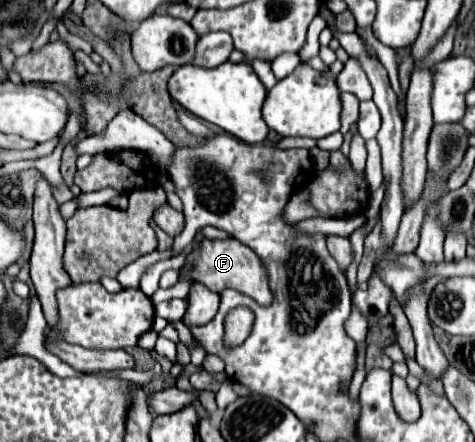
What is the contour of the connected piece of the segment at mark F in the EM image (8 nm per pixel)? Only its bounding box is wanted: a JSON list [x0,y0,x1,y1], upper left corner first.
[184,238,272,304]

